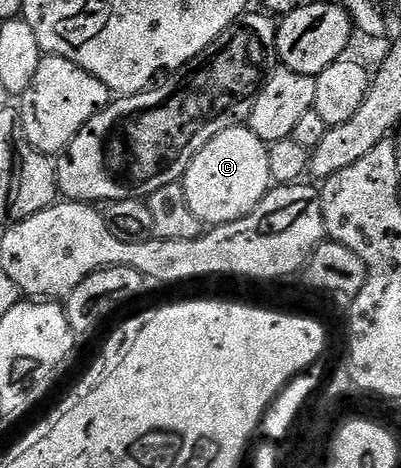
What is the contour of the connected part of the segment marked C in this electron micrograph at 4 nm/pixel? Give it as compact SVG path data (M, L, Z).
M234 127L215 135L191 159L183 178L187 203L206 226L226 225L247 216L271 188L269 145L248 127Z

